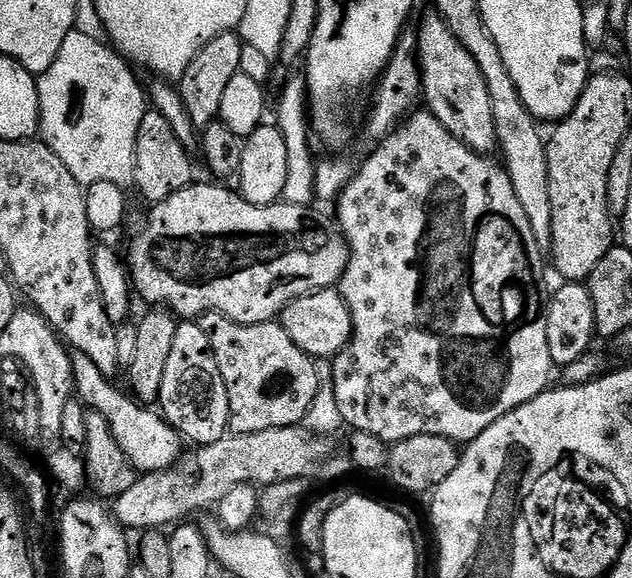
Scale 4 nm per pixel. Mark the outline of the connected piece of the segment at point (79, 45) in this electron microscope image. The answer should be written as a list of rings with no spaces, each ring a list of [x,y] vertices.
[[[75,29],[69,34],[51,69],[47,69],[47,73],[37,80],[41,94],[39,135],[53,150],[55,157],[59,157],[59,161],[71,169],[71,177],[75,177],[75,181],[82,185],[111,181],[128,188],[135,180],[135,145],[139,125],[147,110],[147,91],[133,76],[134,68],[108,42],[100,43],[95,36],[81,30]]]

